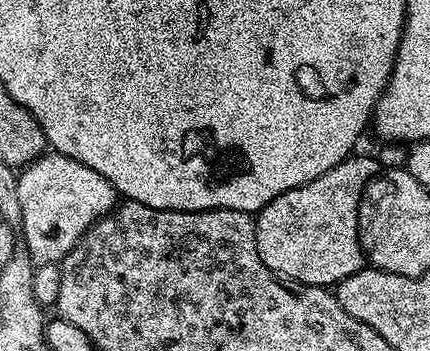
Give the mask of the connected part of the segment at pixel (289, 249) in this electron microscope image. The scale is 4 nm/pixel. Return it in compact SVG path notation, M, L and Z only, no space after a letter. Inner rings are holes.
M359 155L348 156L305 186L285 190L254 217L257 254L276 276L322 288L337 285L365 267L359 245L359 203L367 183L380 175L381 165L374 155Z

